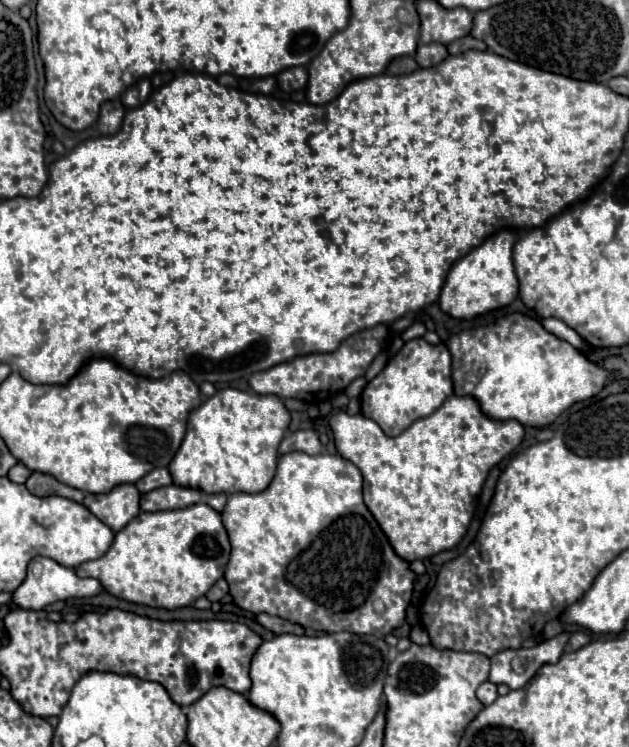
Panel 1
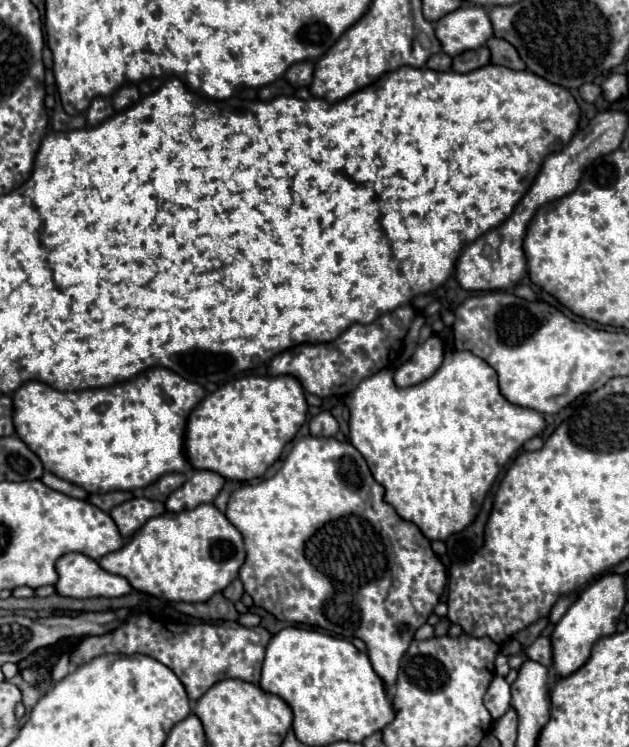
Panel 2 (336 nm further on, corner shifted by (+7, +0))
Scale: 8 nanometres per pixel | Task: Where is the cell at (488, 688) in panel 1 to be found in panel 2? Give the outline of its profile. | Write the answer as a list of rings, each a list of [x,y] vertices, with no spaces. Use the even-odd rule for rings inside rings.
[[[495,676],[485,692],[485,708],[489,710],[489,714],[493,716],[493,720],[497,720],[499,716],[503,716],[507,710],[509,710],[509,700],[511,700],[511,694],[509,694],[509,684],[505,682],[503,676]]]

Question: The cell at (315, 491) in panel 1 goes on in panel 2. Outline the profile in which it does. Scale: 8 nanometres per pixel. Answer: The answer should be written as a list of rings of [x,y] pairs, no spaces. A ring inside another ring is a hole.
[[[305,436],[305,438],[301,438],[301,440],[297,440],[293,444],[293,450],[287,454],[287,458],[283,460],[283,466],[279,468],[279,472],[273,478],[269,478],[265,482],[259,482],[255,486],[243,486],[243,488],[235,490],[231,494],[229,504],[227,504],[225,516],[241,532],[241,536],[245,540],[245,552],[247,552],[245,564],[239,570],[239,578],[243,582],[245,592],[253,598],[253,602],[257,606],[265,608],[269,614],[273,614],[281,622],[297,622],[297,624],[317,626],[317,628],[321,628],[325,632],[331,632],[331,634],[337,634],[341,638],[361,638],[365,642],[367,650],[369,650],[369,660],[371,660],[373,670],[383,680],[387,690],[393,688],[395,682],[397,682],[399,662],[401,662],[403,654],[407,652],[415,630],[421,628],[427,622],[427,616],[433,612],[435,604],[439,602],[441,592],[444,592],[447,586],[448,570],[439,562],[439,558],[433,554],[431,542],[425,538],[419,528],[411,522],[401,520],[395,514],[395,510],[389,504],[383,502],[383,488],[373,480],[365,458],[349,442],[337,442],[335,438]]]

